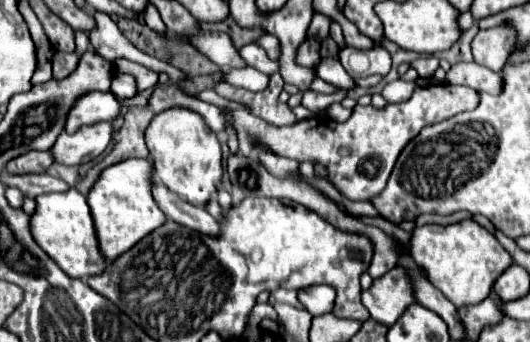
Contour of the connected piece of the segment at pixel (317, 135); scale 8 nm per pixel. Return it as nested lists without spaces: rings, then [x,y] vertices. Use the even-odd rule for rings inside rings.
[[[432,82],[428,86],[416,87],[412,98],[398,104],[386,104],[384,108],[356,104],[352,116],[344,124],[338,124],[328,116],[314,116],[292,126],[274,128],[262,122],[262,118],[254,118],[248,110],[232,110],[232,122],[238,130],[240,152],[244,156],[256,158],[256,150],[250,142],[260,140],[266,148],[276,150],[280,156],[326,166],[330,182],[348,200],[372,200],[384,190],[394,162],[410,138],[416,138],[420,130],[430,124],[438,124],[454,114],[474,110],[476,106],[478,90],[454,86],[450,82]]]

